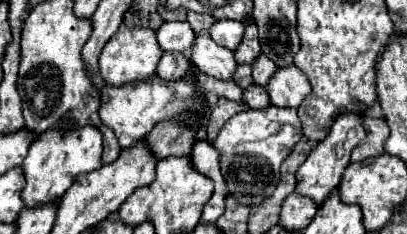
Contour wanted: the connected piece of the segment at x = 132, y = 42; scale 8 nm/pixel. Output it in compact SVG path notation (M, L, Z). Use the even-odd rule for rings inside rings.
M120 24L118 32L108 40L108 44L100 54L100 74L106 80L106 84L112 84L112 86L122 86L132 80L146 80L156 74L156 64L160 56L162 56L162 50L154 40L154 30L130 28L126 24Z

